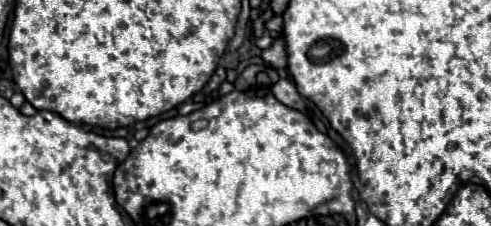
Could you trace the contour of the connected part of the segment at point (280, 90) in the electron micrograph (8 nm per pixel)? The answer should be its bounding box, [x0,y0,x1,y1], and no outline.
[272,79,306,113]

